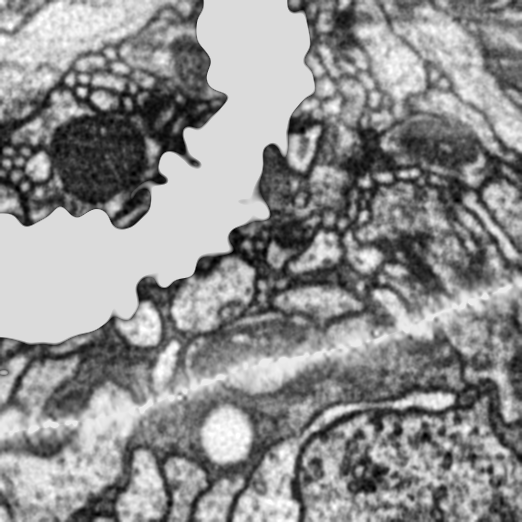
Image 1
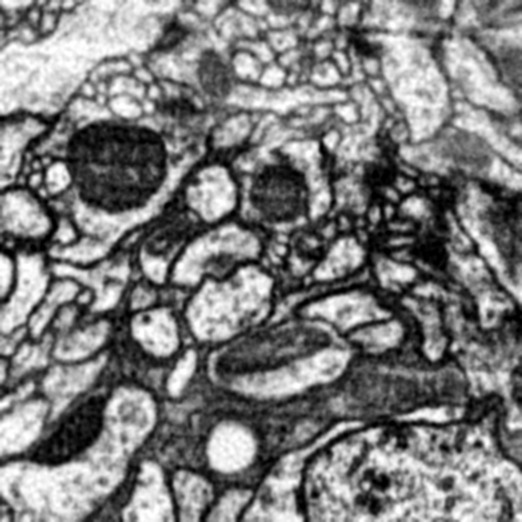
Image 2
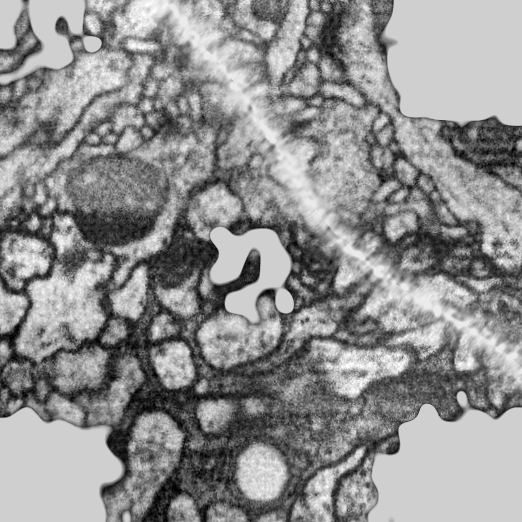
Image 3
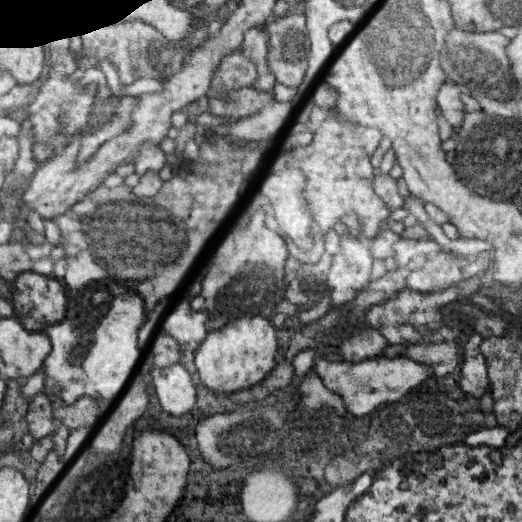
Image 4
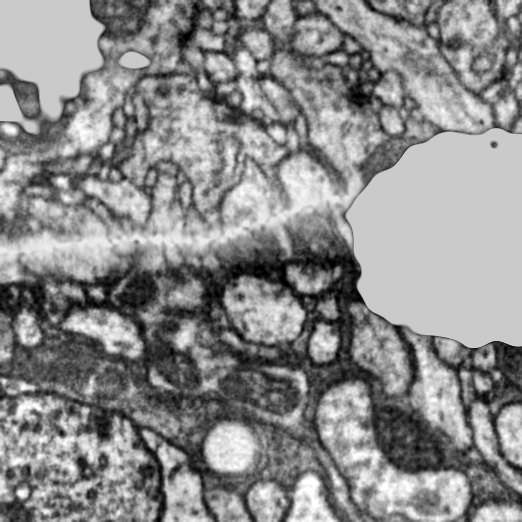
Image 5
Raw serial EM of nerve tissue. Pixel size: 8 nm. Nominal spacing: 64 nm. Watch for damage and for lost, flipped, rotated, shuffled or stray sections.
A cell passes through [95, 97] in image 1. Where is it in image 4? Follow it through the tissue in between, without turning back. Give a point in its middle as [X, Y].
[150, 186]

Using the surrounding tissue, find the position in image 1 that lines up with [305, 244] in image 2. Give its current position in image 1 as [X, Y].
[287, 235]

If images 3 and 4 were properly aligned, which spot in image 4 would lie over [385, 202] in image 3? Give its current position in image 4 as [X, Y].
[388, 229]

